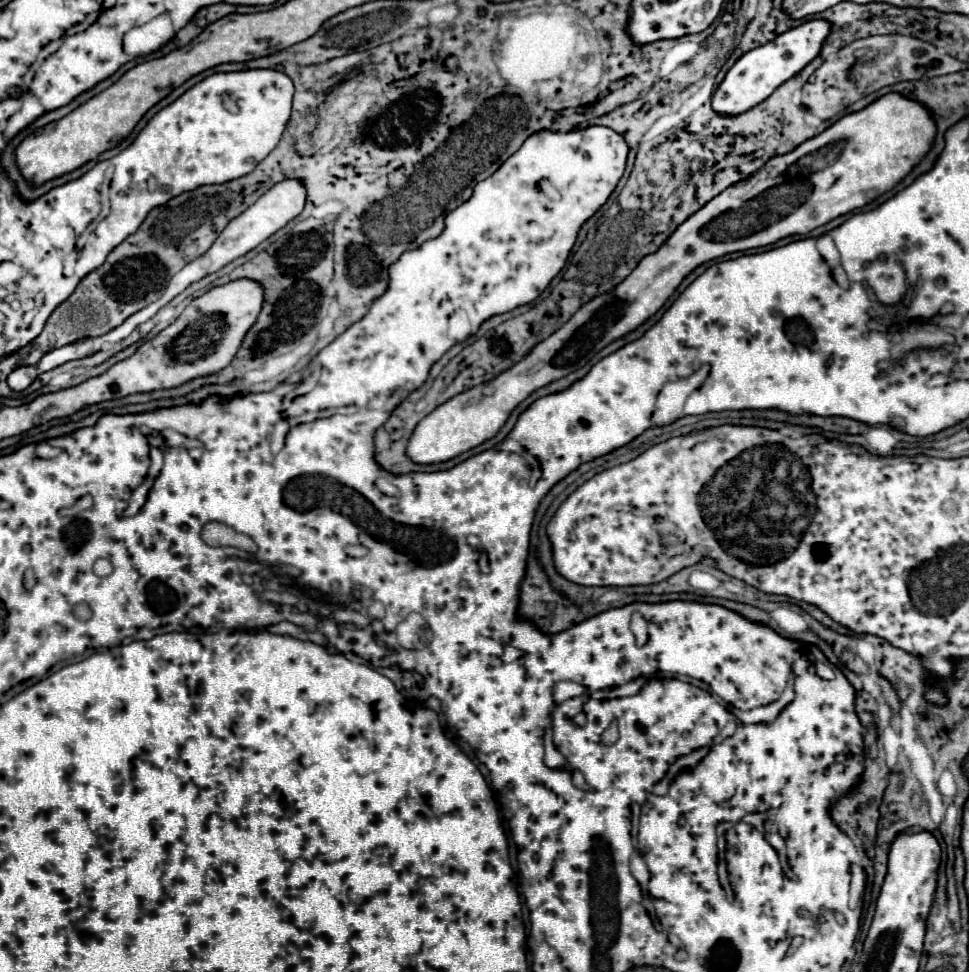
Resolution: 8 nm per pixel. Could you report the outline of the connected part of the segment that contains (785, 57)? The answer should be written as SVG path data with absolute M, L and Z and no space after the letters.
M814 19L806 21L800 27L794 27L786 31L784 35L778 35L774 41L760 45L748 53L744 53L732 69L726 73L724 81L718 85L718 89L712 95L712 109L722 117L734 117L742 115L754 105L762 103L766 97L770 97L784 81L794 77L798 71L802 71L818 53L828 37L828 23Z

